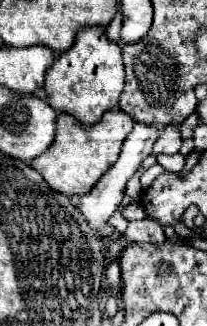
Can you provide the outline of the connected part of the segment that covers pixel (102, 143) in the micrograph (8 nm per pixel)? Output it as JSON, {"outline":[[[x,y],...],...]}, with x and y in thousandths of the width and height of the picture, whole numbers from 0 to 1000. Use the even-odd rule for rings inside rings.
{"outline":[[[580,337],[512,344],[512,356],[493,356],[493,368],[454,387],[406,387],[357,356],[290,344],[271,362],[271,417],[251,448],[203,479],[145,491],[135,503],[164,509],[164,521],[184,521],[193,540],[271,589],[309,601],[406,601],[570,491],[589,436],[638,399],[638,387],[647,387],[638,362],[618,350],[589,350]]]}

